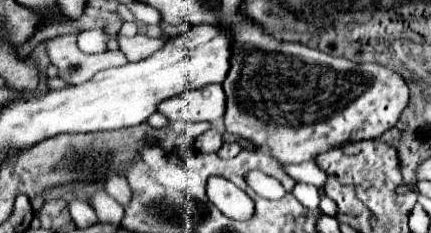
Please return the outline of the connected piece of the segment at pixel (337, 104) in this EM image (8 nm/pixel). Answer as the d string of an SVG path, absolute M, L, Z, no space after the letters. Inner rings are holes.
M249 27L249 31L241 31L241 39L237 39L237 47L233 47L233 63L229 69L229 75L223 83L223 89L227 93L227 113L225 113L225 131L239 135L243 139L247 139L249 143L257 145L257 147L265 147L269 149L269 153L279 161L279 163L303 163L303 161L311 161L315 159L319 153L325 153L333 147L341 147L341 143L349 143L349 141L363 141L363 139L379 139L387 129L391 129L397 119L401 117L403 109L407 107L409 101L409 87L405 85L405 81L395 73L389 71L381 65L373 65L373 63L351 63L347 59L341 57L331 57L323 51L317 49L309 49L301 43L291 43L291 41L277 41L277 39L269 39L269 35L261 35L261 31L253 31L253 27Z

